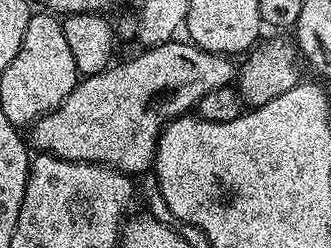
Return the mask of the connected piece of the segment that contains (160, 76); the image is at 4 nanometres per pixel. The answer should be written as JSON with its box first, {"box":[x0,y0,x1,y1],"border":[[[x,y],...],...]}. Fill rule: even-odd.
{"box":[31,40,238,176],"border":[[[187,40],[163,42],[139,52],[141,54],[137,58],[132,58],[121,66],[113,64],[101,74],[81,77],[70,96],[62,100],[57,110],[52,110],[32,123],[31,149],[71,162],[97,162],[99,166],[108,166],[129,176],[137,176],[136,174],[142,173],[147,166],[149,169],[153,165],[156,159],[156,140],[163,127],[173,118],[187,115],[196,103],[202,100],[202,96],[206,96],[206,92],[233,85],[238,78],[237,63],[229,55],[211,54],[198,49]]]}

